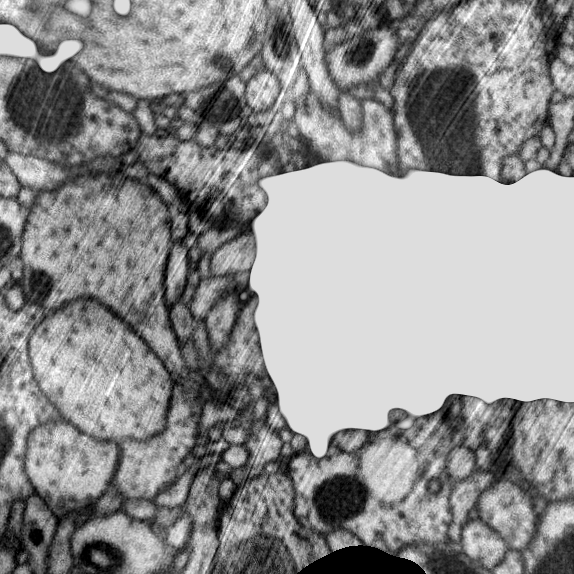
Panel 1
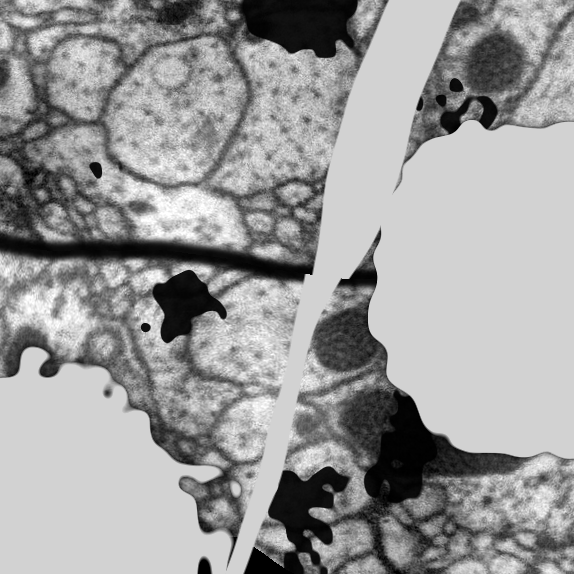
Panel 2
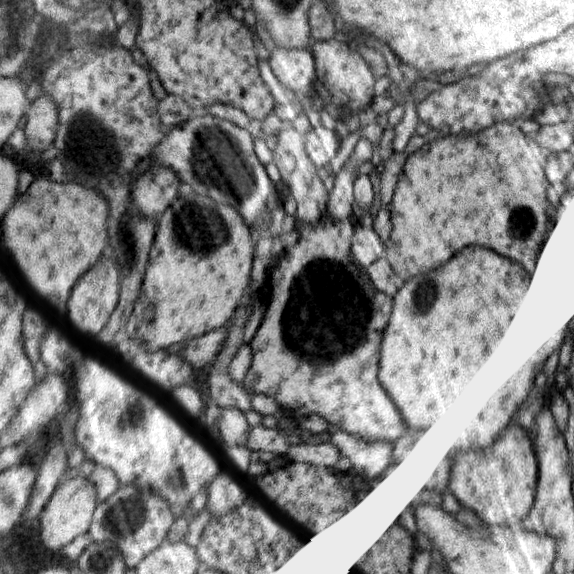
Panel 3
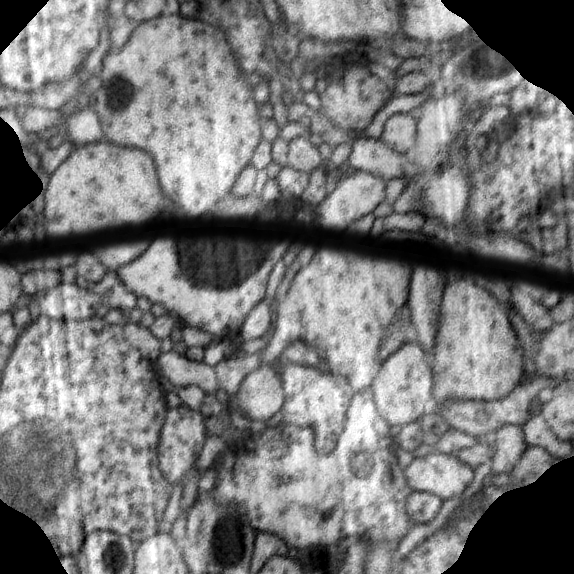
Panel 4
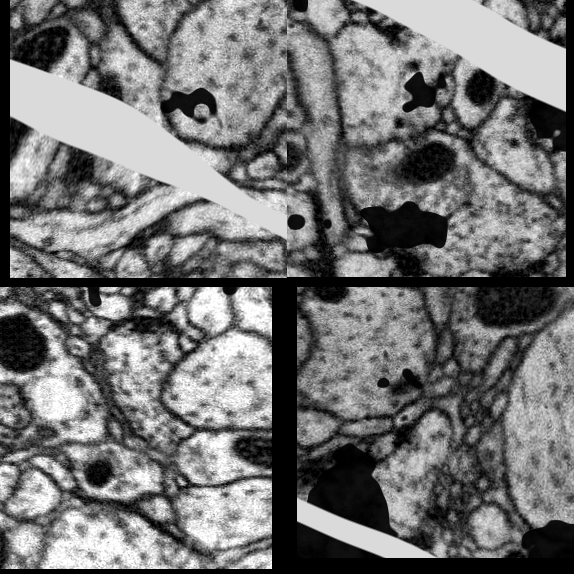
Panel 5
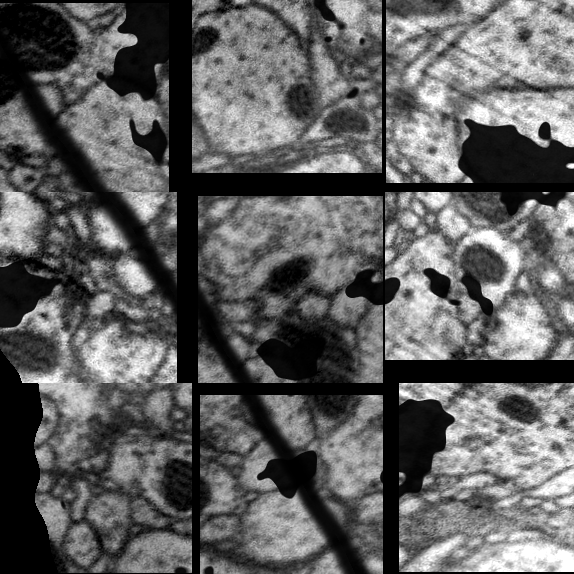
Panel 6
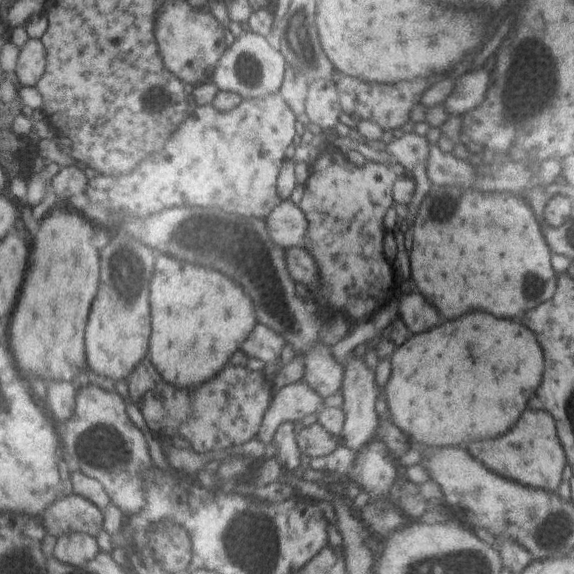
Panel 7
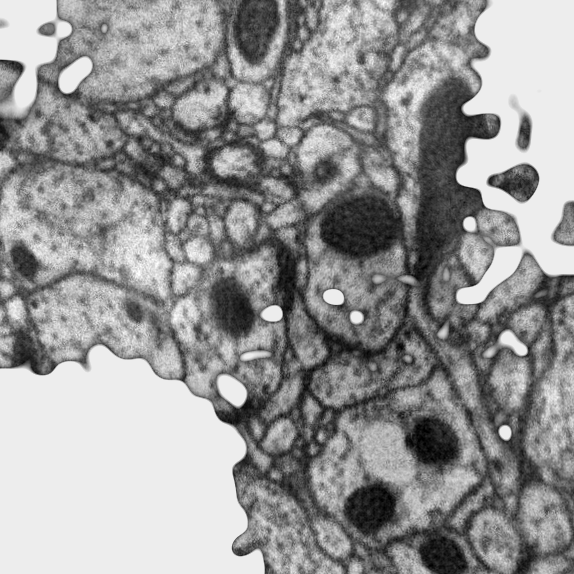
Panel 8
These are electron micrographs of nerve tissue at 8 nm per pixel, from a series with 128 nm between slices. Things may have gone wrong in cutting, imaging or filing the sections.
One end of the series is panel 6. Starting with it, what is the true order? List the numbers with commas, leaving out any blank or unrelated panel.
6, 7, 5, 1, 2, 8, 3, 4

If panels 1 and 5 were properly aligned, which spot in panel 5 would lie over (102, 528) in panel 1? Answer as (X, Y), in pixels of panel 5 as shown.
(88, 34)

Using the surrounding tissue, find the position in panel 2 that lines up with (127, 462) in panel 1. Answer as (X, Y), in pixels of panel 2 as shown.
(76, 124)

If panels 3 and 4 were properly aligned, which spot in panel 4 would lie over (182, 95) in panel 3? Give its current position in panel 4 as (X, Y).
(463, 238)

